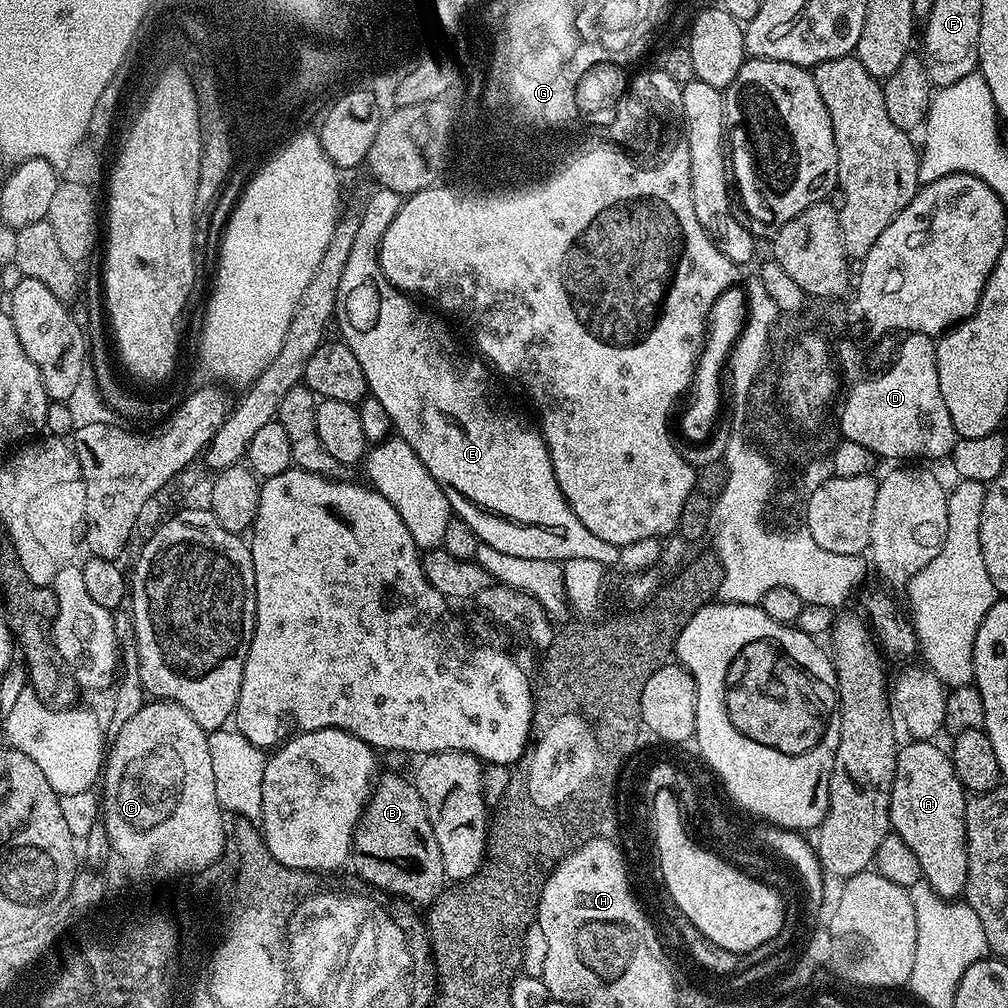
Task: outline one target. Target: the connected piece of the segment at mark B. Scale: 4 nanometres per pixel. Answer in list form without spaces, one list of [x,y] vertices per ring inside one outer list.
[[[382,776],[375,781],[372,794],[368,798],[368,805],[364,808],[360,822],[356,825],[356,834],[352,837],[355,860],[357,859],[356,868],[366,883],[388,892],[384,894],[403,898],[416,906],[431,905],[446,887],[442,850],[438,850],[438,838],[434,838],[434,826],[430,826],[426,806],[411,779],[403,780],[400,776]]]

